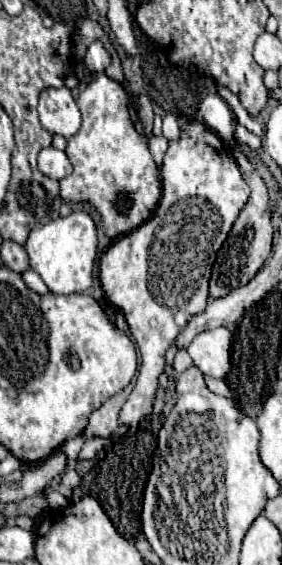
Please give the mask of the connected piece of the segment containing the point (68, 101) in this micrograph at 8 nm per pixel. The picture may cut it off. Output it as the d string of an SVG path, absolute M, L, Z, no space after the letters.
M67 86L43 90L37 110L41 126L51 134L71 138L81 126L81 112Z

